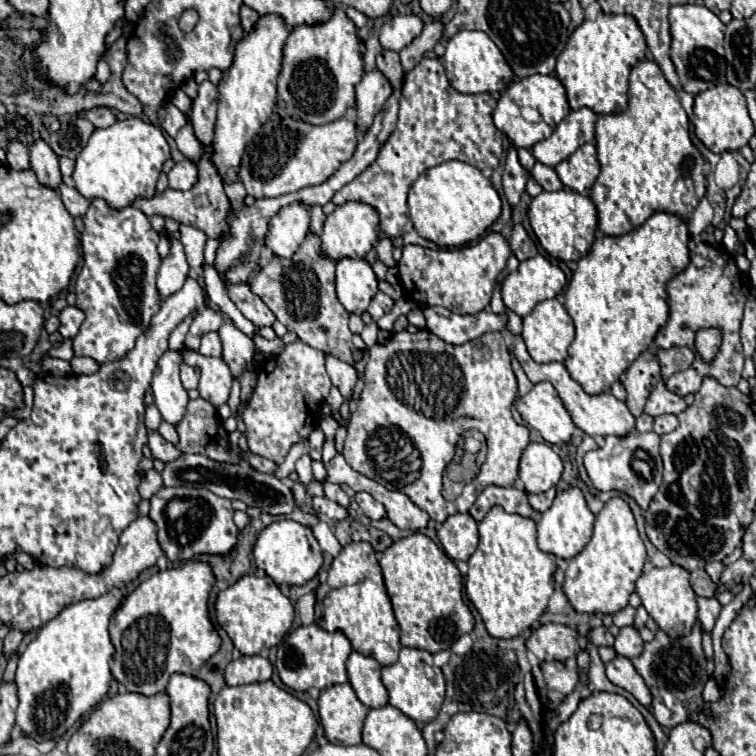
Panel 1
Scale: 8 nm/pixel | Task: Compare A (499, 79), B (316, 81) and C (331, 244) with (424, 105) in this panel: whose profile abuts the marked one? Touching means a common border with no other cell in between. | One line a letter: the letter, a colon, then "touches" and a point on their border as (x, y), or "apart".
A: touches (455, 88)
B: apart
C: touches (370, 206)

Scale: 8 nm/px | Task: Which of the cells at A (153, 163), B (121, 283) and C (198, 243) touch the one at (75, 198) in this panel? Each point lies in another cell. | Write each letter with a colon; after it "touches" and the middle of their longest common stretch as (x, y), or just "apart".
A: touches (80, 193)
B: touches (87, 208)
C: apart

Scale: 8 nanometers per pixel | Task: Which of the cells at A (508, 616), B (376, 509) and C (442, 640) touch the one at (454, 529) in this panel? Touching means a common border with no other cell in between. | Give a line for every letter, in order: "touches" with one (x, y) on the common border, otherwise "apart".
A: touches (477, 544)
B: apart
C: touches (447, 555)

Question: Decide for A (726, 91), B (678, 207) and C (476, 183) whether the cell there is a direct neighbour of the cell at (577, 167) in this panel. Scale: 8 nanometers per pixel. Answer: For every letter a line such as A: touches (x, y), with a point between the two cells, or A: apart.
A: apart
B: touches (599, 167)
C: apart

